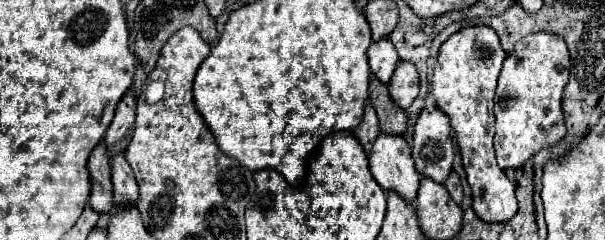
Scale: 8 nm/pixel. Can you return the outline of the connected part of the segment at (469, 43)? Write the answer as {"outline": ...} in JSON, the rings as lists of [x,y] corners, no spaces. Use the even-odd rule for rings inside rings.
{"outline":[[[468,26],[454,32],[442,46],[436,58],[430,92],[436,98],[438,108],[450,118],[456,132],[456,140],[462,154],[462,164],[472,188],[474,212],[484,222],[508,222],[518,212],[514,198],[514,184],[506,172],[498,168],[492,138],[494,138],[494,92],[496,80],[502,70],[506,52],[500,46],[498,34],[488,26]]]}

